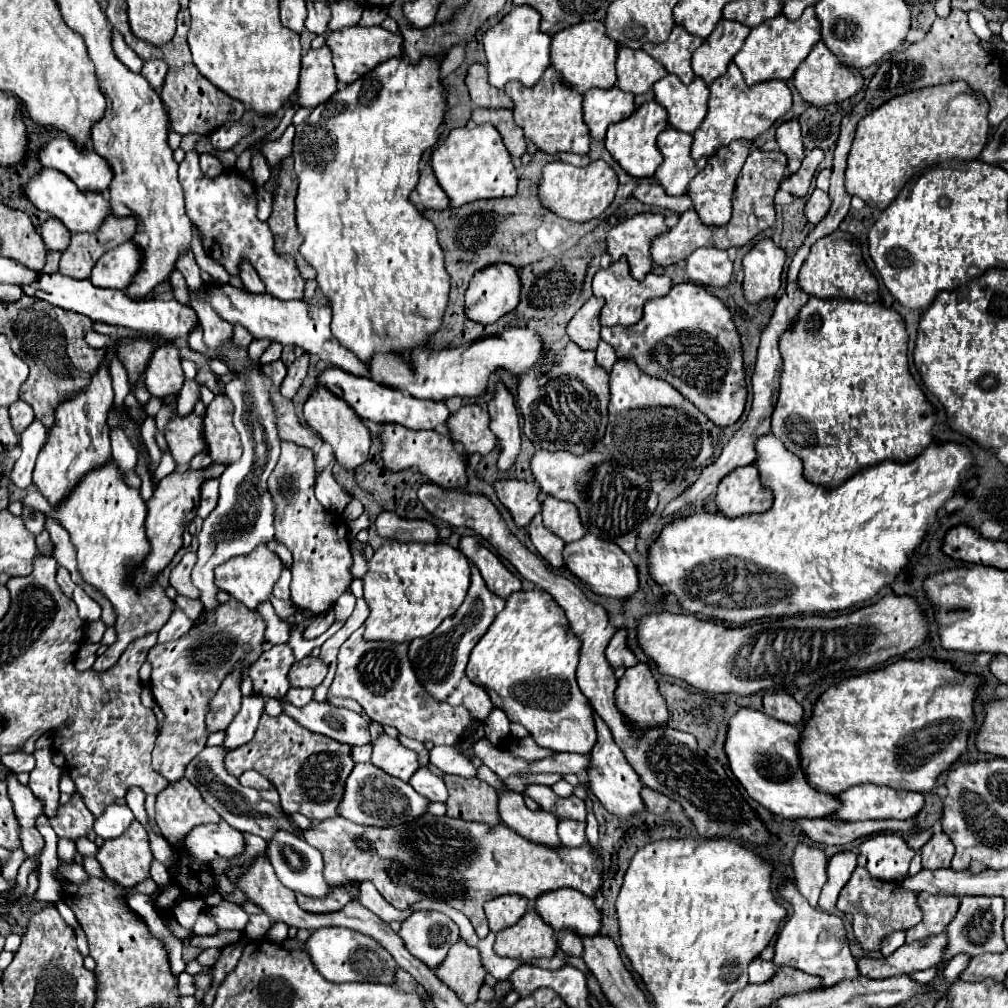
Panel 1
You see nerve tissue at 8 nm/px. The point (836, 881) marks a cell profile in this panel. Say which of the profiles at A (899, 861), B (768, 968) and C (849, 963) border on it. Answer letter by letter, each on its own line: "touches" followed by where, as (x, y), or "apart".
A: touches (857, 855)
B: apart
C: touches (822, 911)

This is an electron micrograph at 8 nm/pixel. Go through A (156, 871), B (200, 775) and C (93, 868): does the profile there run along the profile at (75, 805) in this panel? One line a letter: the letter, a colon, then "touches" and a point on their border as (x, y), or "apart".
A: apart
B: apart
C: apart

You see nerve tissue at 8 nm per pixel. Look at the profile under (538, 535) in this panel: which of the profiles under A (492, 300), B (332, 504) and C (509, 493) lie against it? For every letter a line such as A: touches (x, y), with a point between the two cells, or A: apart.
A: apart
B: apart
C: touches (532, 519)

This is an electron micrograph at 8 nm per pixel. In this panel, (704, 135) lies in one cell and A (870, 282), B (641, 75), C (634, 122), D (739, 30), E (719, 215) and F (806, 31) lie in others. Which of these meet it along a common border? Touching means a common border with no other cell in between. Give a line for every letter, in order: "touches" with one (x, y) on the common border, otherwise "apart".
A: apart
B: apart
C: apart
D: touches (721, 74)
E: touches (729, 144)
F: touches (757, 82)

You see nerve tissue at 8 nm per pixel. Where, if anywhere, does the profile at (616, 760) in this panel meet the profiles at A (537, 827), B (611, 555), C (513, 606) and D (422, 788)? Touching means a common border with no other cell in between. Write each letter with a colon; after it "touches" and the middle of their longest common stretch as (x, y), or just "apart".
A: apart
B: apart
C: touches (596, 733)
D: apart

